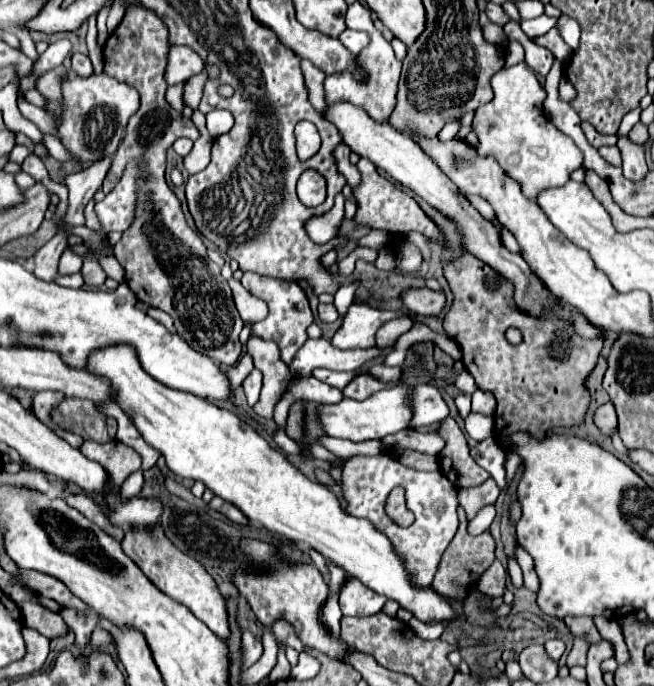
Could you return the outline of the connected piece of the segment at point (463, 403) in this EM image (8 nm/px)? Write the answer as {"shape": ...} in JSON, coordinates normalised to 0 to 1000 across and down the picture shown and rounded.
{"shape":[[[702,574],[702,577],[696,580],[696,592],[699,592],[699,598],[702,598],[702,606],[705,606],[705,609],[714,609],[717,601],[720,601],[720,577],[717,577],[717,574]]]}

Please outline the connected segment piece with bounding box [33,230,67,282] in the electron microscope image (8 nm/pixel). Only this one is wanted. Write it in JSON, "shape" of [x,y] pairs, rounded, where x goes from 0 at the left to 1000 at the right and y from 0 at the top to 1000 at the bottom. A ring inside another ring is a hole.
{"shape":[[[90,335],[63,364],[54,370],[54,391],[50,399],[57,405],[66,405],[69,411],[81,411],[87,405],[87,388],[96,364],[102,362],[102,347],[99,338]]]}

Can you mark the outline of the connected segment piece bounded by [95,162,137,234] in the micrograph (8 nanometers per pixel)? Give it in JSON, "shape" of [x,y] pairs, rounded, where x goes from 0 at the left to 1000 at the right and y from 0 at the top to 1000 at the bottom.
{"shape":[[[200,236],[185,265],[154,294],[145,294],[145,312],[154,324],[157,338],[167,341],[167,338],[194,335],[194,327],[200,327],[203,318],[206,294],[209,294],[206,236]]]}

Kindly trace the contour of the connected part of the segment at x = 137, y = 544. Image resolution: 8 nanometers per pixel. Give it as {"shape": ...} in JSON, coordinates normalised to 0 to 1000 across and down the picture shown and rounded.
{"shape":[[[240,767],[234,776],[213,776],[213,773],[197,773],[185,790],[188,805],[216,828],[216,834],[258,872],[268,878],[286,883],[307,907],[313,907],[338,933],[347,933],[353,918],[350,918],[350,895],[347,895],[347,878],[338,869],[335,857],[329,854],[329,845],[317,831],[310,828],[307,819],[298,813],[280,808],[271,802],[249,778],[249,773]]]}

